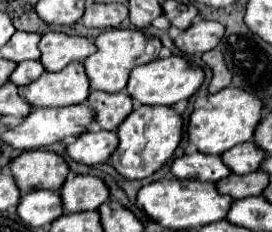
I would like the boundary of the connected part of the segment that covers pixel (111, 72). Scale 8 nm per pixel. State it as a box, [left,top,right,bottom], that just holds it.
[83,29,161,93]

